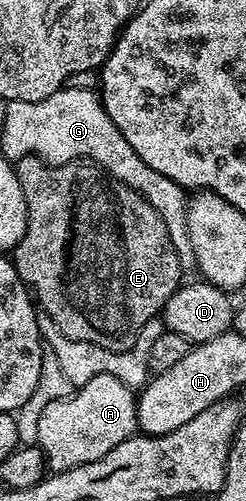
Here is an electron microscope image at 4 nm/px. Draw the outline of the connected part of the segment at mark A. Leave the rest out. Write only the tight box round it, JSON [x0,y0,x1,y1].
[37,372,138,472]

